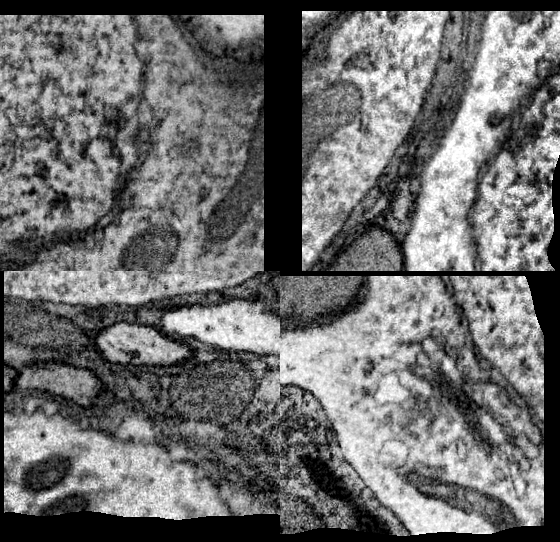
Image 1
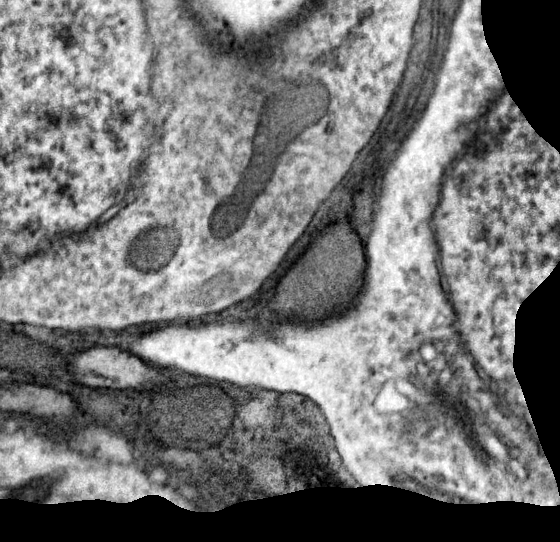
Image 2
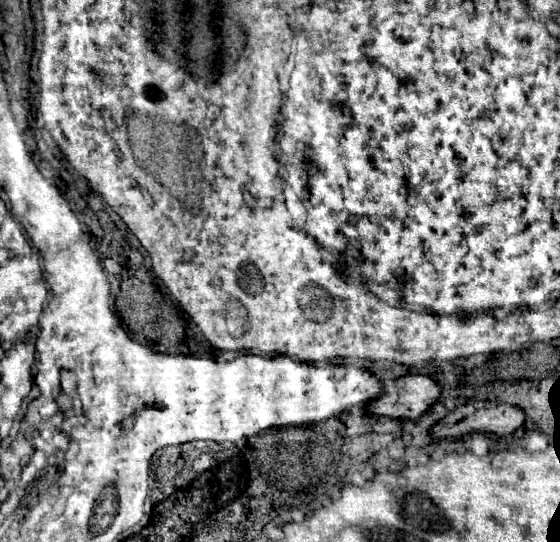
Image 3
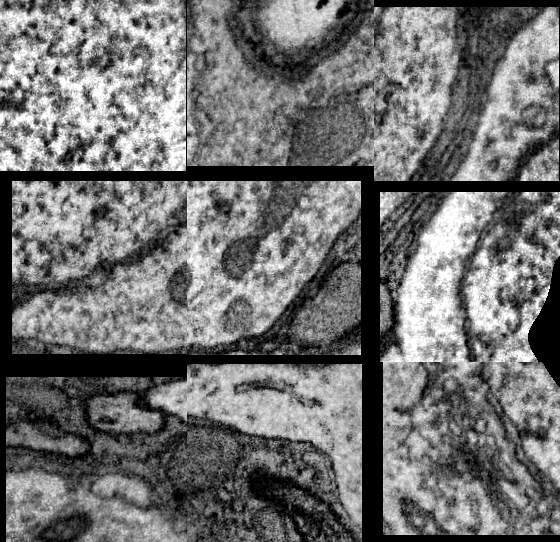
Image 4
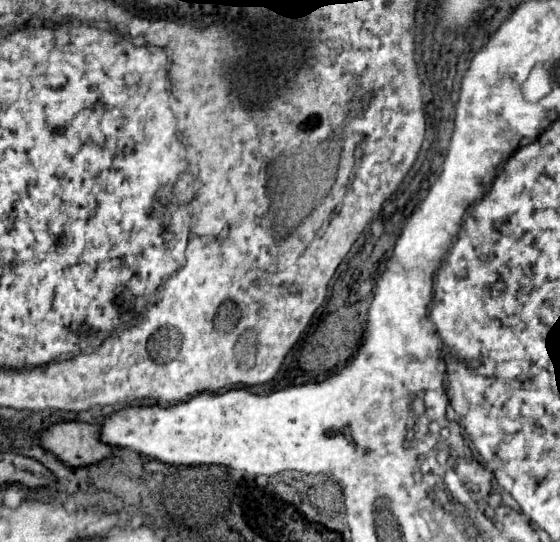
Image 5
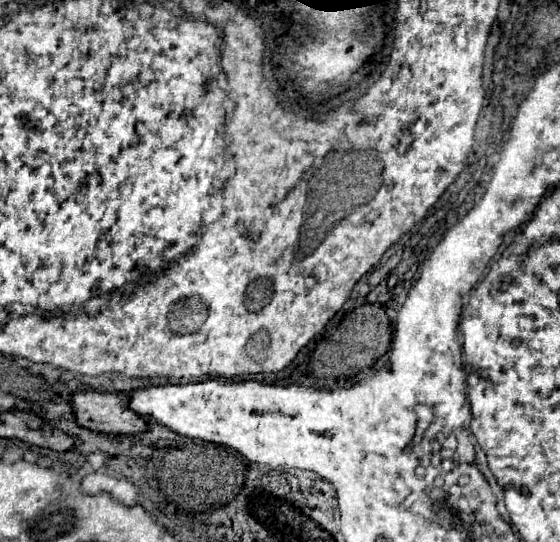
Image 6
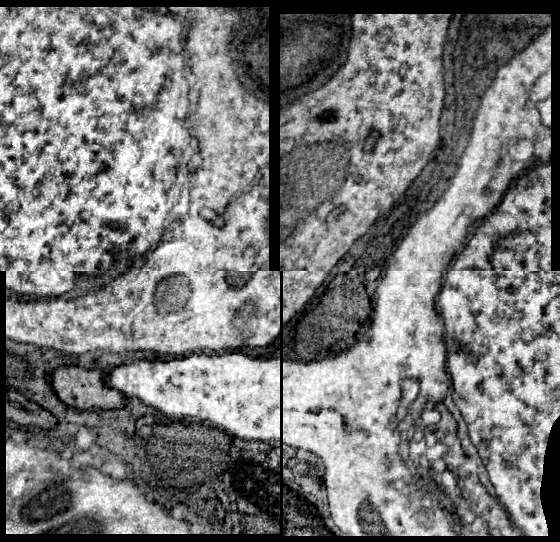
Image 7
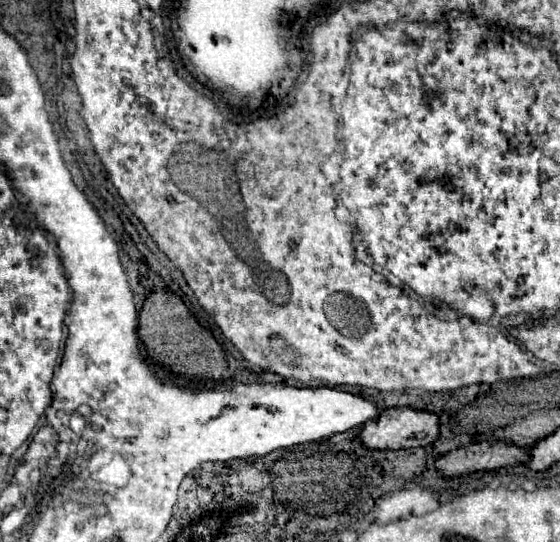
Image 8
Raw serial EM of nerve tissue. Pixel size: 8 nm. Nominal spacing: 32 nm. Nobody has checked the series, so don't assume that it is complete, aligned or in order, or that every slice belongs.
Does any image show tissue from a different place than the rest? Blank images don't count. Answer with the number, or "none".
none

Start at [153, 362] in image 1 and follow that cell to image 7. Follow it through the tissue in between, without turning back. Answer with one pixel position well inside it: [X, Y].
[84, 389]

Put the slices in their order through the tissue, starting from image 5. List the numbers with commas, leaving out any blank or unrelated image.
5, 3, 7, 6, 4, 8, 2, 1

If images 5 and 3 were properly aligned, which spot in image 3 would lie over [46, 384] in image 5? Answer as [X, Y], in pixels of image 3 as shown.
[436, 334]

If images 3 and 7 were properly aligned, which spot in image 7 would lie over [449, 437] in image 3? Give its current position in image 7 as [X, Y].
[31, 424]

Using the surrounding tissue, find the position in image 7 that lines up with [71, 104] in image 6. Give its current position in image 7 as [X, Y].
[33, 99]

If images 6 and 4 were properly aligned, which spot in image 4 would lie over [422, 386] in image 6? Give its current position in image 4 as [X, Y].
[426, 356]

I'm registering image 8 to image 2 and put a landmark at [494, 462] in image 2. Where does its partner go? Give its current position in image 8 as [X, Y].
[13, 535]

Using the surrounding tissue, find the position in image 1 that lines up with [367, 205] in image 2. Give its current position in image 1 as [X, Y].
[402, 203]

